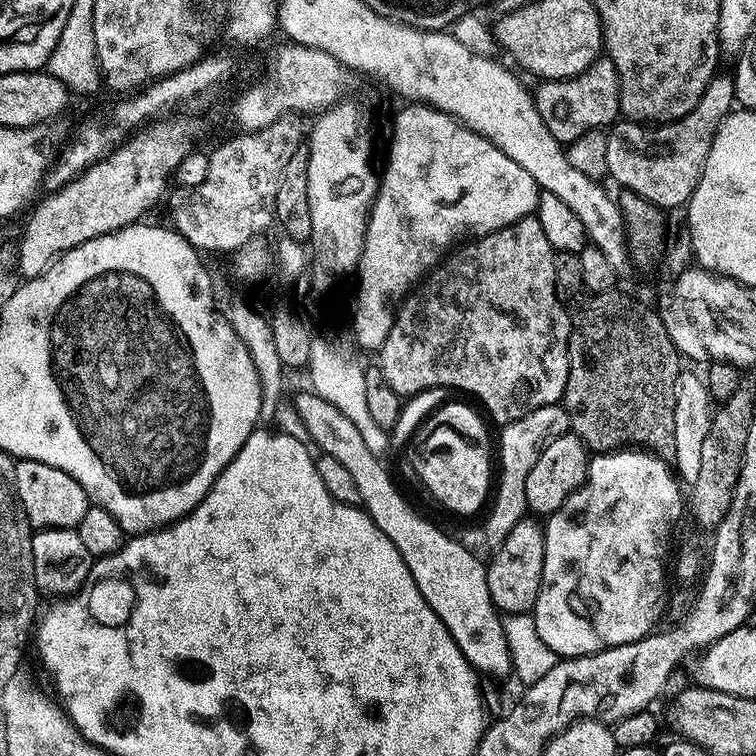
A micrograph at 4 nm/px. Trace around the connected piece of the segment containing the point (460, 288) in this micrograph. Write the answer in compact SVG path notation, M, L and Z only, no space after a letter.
M535 215L523 216L518 222L503 225L497 232L473 239L460 247L457 247L443 263L433 268L423 283L411 294L405 296L402 303L397 307L394 326L390 326L390 338L386 338L386 342L380 347L378 353L378 365L382 374L385 375L389 388L394 390L401 398L414 397L428 388L446 388L449 390L461 388L462 391L477 396L484 403L485 409L483 408L483 411L489 417L492 415L497 420L497 425L503 426L510 423L511 420L522 418L535 408L557 403L564 394L566 378L568 377L568 339L572 333L572 317L569 309L564 309L567 308L565 301L556 297L554 258L557 251L550 246L550 241L542 230L542 222L538 222Z

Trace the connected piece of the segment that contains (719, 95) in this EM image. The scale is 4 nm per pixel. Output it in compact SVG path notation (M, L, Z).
M717 74L706 86L703 98L680 120L671 124L649 126L635 120L621 119L607 129L606 162L608 176L616 179L621 189L628 189L663 210L683 209L694 194L706 166L706 154L716 131L733 111L736 85L731 75Z

